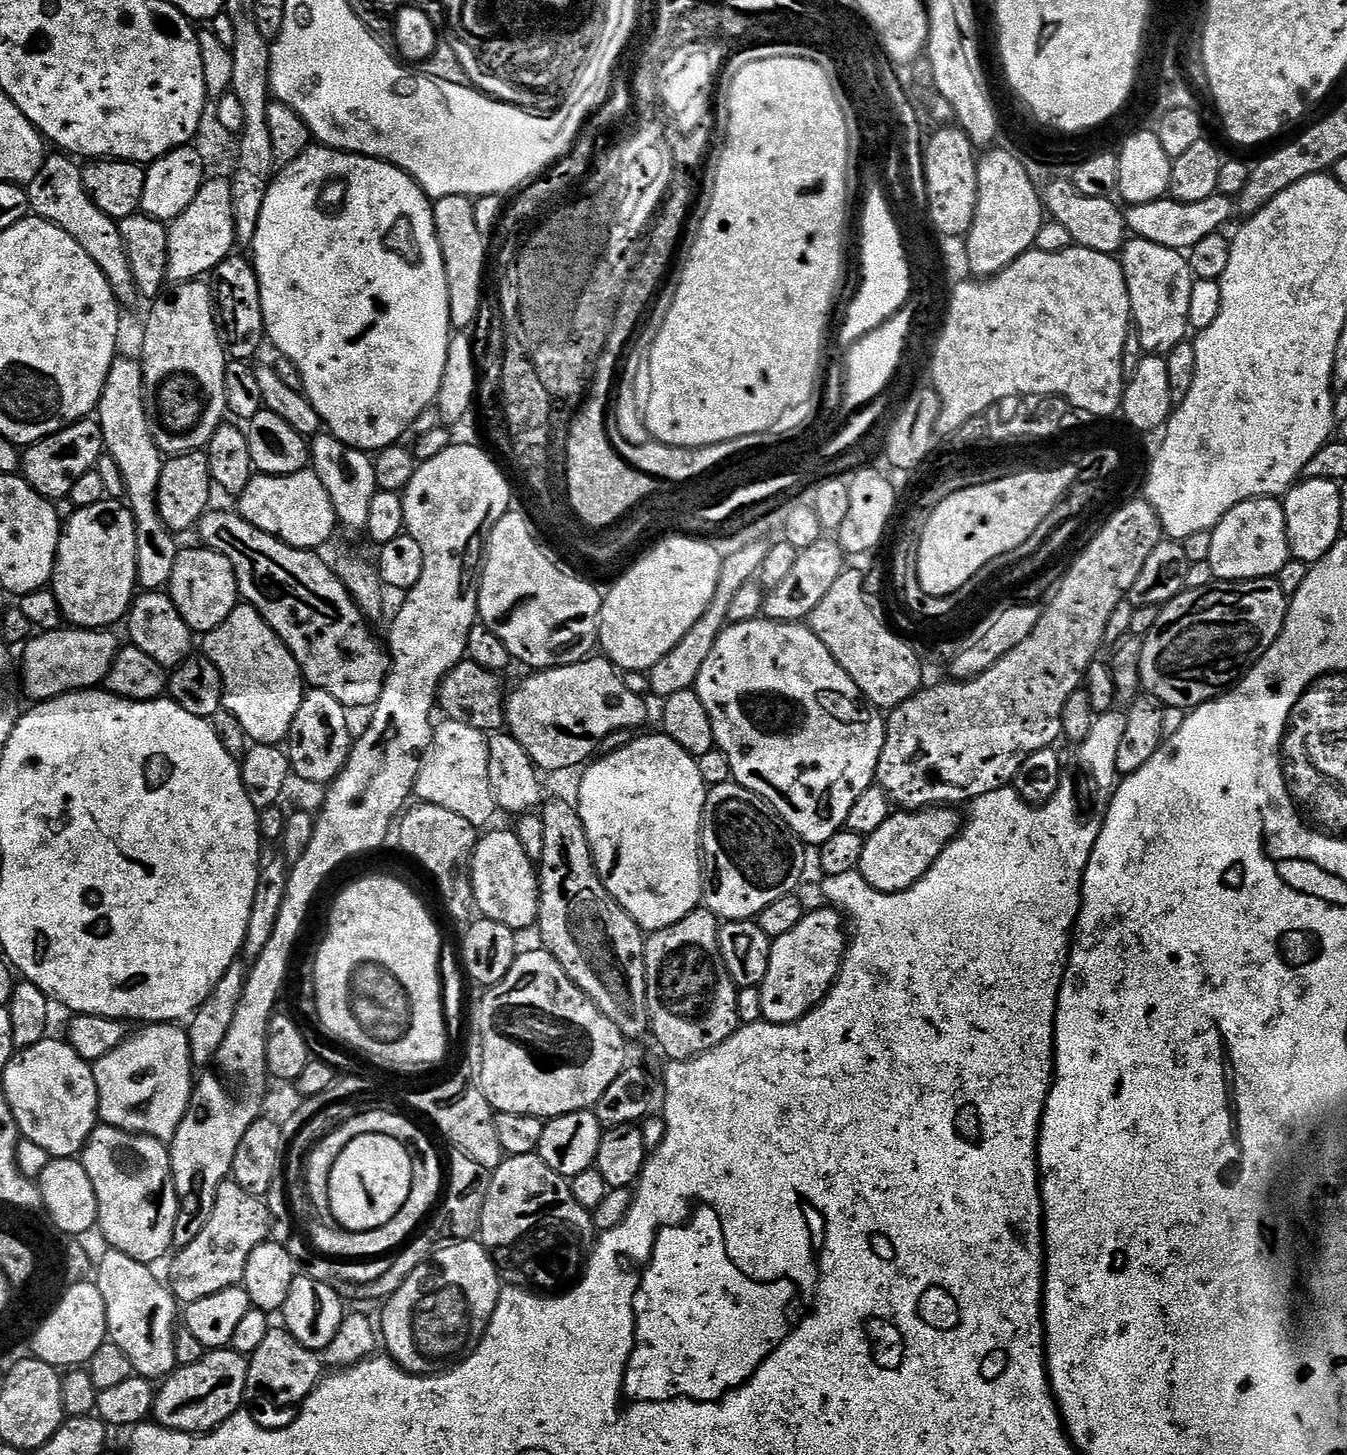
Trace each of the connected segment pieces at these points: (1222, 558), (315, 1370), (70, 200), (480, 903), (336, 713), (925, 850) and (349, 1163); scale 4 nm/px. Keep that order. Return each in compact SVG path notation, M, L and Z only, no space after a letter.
M1255 496L1253 500L1234 506L1215 528L1211 529L1206 559L1216 580L1257 580L1267 576L1276 578L1290 559L1286 538L1286 514L1283 503L1275 496Z
M269 1327L266 1338L262 1338L258 1350L254 1350L248 1356L248 1396L265 1396L266 1399L277 1400L280 1404L299 1406L320 1383L320 1368L322 1369L322 1360L317 1353L302 1346L302 1342L298 1342L298 1338L294 1338L283 1327Z
M67 154L55 155L49 155L45 159L42 170L38 170L38 178L34 178L31 184L27 185L31 211L54 226L66 230L66 234L70 234L70 238L74 238L74 242L78 242L78 246L82 246L82 250L86 250L86 254L90 254L90 258L98 262L102 274L106 274L121 305L134 303L138 300L138 291L130 268L130 258L122 242L119 223L98 210L98 206L90 198L84 185L81 165Z
M488 830L477 839L476 848L472 851L472 889L476 899L476 911L485 920L502 922L502 926L510 926L514 930L528 928L537 923L540 918L540 882L538 868L522 850L522 842L518 842L515 831L492 832Z
M321 688L305 691L304 701L302 706L298 706L294 726L286 741L288 761L292 763L297 777L300 775L306 783L321 786L327 786L336 779L336 775L346 766L354 743L354 731L348 725L348 716L349 709L338 702L334 694L326 694L326 690Z
M952 806L893 811L886 822L865 839L858 869L864 881L880 892L901 892L914 886L914 882L930 870L949 840L959 833L962 816L956 812L959 811Z
M373 1132L362 1138L354 1138L354 1142L350 1142L350 1146L338 1154L338 1162L334 1162L334 1170L330 1174L332 1220L349 1232L369 1232L390 1222L394 1214L402 1210L406 1198L410 1198L411 1164L412 1159L404 1144L394 1138Z

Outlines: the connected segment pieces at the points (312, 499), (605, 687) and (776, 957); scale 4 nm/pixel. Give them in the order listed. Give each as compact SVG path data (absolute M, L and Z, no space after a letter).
M311 470L295 472L289 476L253 475L246 490L239 493L238 511L250 526L258 526L271 536L277 536L295 548L320 550L320 547L335 534L338 529L336 511L330 502L330 494L326 494L326 486Z
M585 658L576 664L563 664L561 668L546 668L533 671L516 689L509 691L504 705L504 722L507 731L530 754L537 769L560 772L563 768L579 769L593 759L592 751L599 749L607 735L618 730L639 730L648 720L645 697L634 693L626 686L623 675L607 658Z
M823 906L817 912L805 911L802 922L790 930L790 934L782 934L772 942L770 950L770 967L766 969L766 978L760 983L762 994L762 1014L764 1020L770 1024L789 1024L810 1011L824 1001L824 996L836 983L836 975L840 973L840 965L844 962L844 950L850 939L846 931L846 920L837 909L831 906Z

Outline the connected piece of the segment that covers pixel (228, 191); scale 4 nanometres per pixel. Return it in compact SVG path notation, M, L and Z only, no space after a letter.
M205 179L204 185L198 190L198 198L190 202L186 210L177 220L168 224L168 241L170 242L170 258L168 259L168 279L172 282L183 282L185 280L199 280L215 273L216 268L227 256L233 255L237 247L236 227L234 226L234 198L232 197L232 186L227 179L212 180Z

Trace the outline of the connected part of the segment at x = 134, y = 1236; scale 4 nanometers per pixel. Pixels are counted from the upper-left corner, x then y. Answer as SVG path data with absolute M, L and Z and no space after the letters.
M101 1123L92 1131L92 1136L88 1139L88 1143L84 1145L82 1162L86 1166L86 1174L90 1174L90 1182L94 1182L94 1194L98 1194L98 1232L104 1235L104 1240L108 1243L107 1247L122 1254L130 1254L130 1258L134 1258L138 1262L149 1266L155 1265L155 1260L162 1259L164 1255L167 1257L173 1251L174 1222L178 1222L178 1210L180 1209L176 1187L172 1181L172 1157L169 1145L153 1136L137 1136L135 1132L127 1132L121 1128Z

